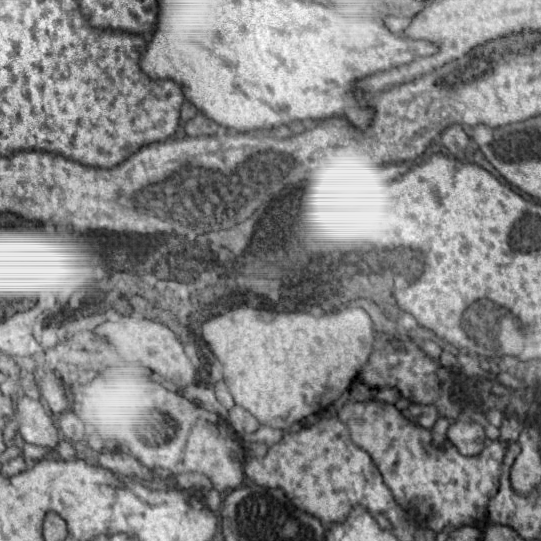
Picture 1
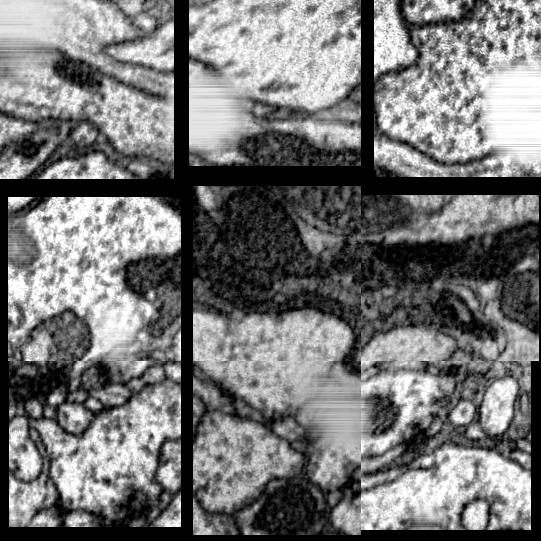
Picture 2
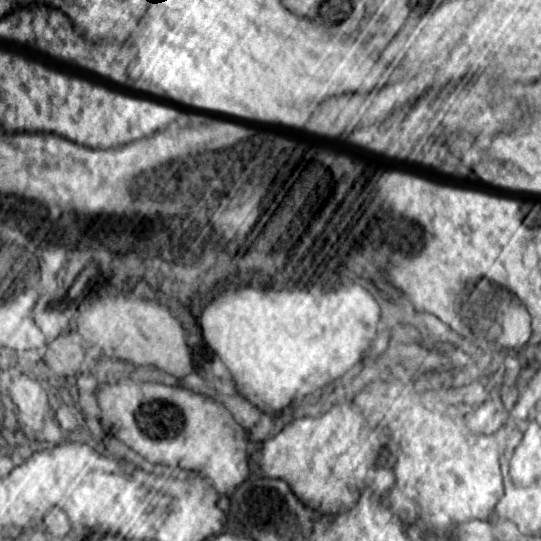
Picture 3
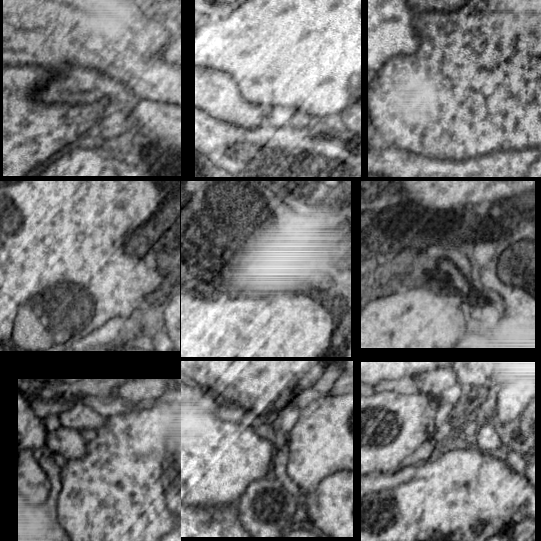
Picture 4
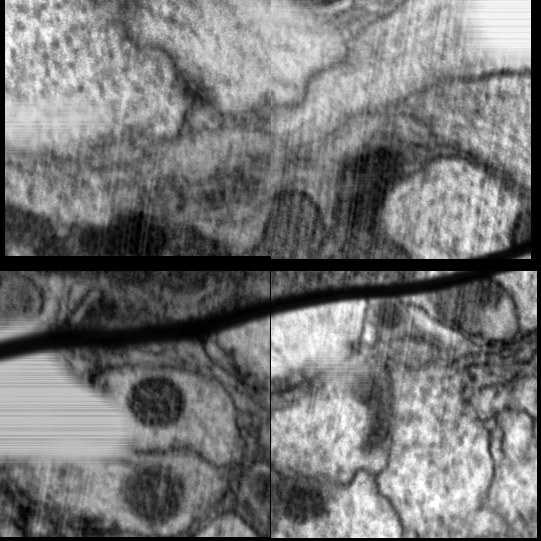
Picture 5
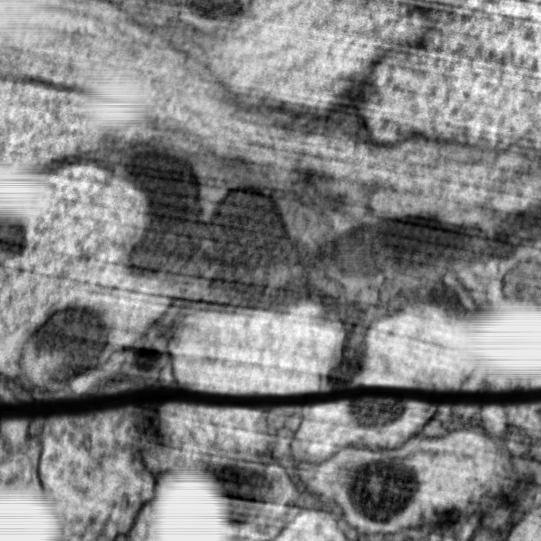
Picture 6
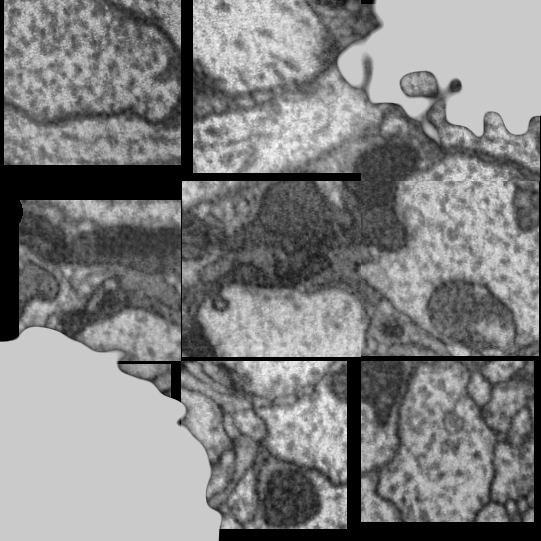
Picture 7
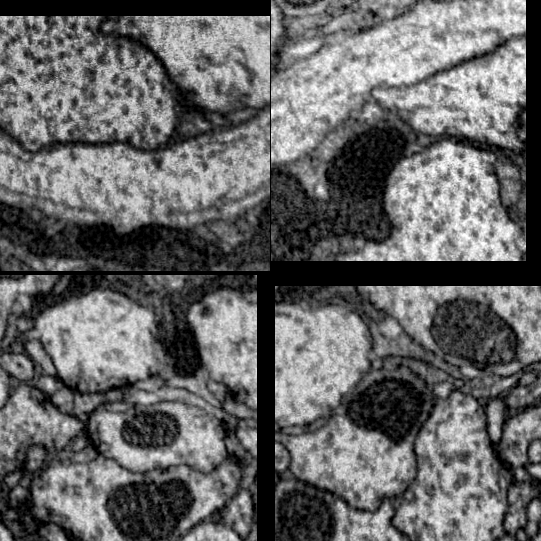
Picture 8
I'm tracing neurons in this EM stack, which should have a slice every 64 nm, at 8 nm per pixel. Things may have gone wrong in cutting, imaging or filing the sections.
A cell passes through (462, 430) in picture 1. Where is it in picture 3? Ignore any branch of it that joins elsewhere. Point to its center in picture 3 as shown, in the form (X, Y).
(488, 418)

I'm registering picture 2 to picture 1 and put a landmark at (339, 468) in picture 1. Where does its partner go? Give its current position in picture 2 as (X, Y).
(213, 461)

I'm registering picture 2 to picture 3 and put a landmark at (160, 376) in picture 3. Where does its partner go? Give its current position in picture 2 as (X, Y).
(372, 373)

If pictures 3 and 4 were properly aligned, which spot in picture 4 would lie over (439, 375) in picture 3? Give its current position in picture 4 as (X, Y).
(122, 404)

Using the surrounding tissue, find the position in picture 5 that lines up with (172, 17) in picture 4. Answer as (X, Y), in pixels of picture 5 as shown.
(361, 16)

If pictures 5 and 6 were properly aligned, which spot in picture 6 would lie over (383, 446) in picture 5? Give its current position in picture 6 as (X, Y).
(149, 447)

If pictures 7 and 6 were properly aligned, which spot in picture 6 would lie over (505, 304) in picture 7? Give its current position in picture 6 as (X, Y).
(34, 332)

